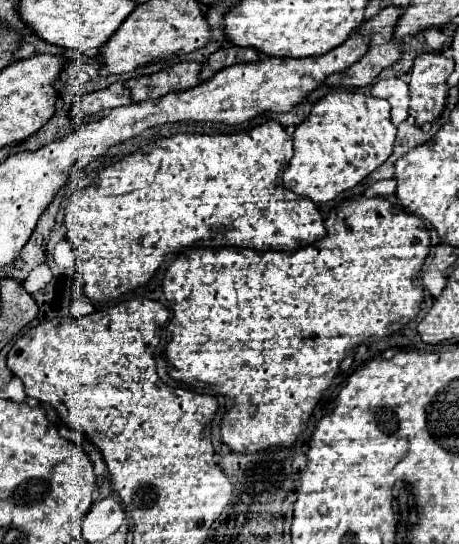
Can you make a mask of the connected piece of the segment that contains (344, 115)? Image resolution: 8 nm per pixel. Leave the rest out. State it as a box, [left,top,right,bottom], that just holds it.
[283,92,397,202]

